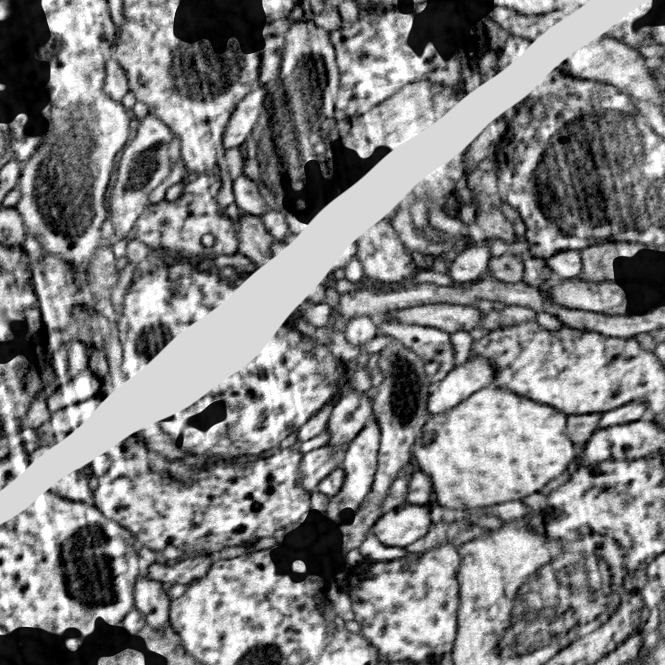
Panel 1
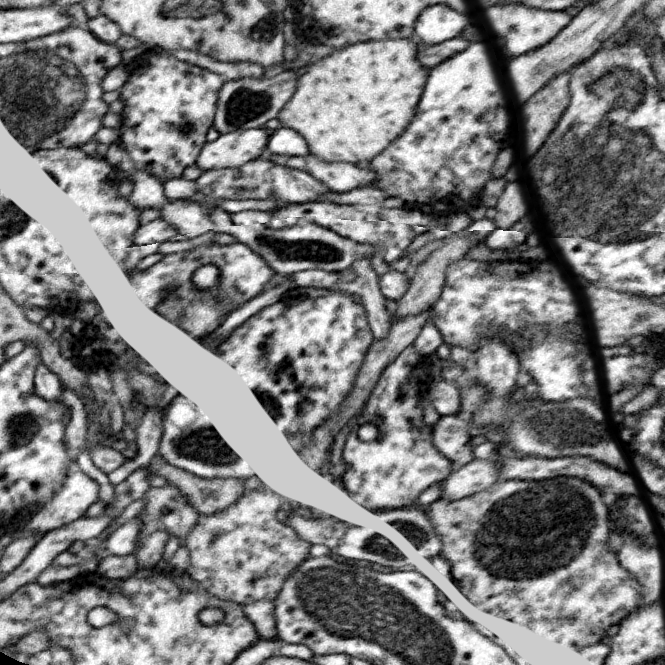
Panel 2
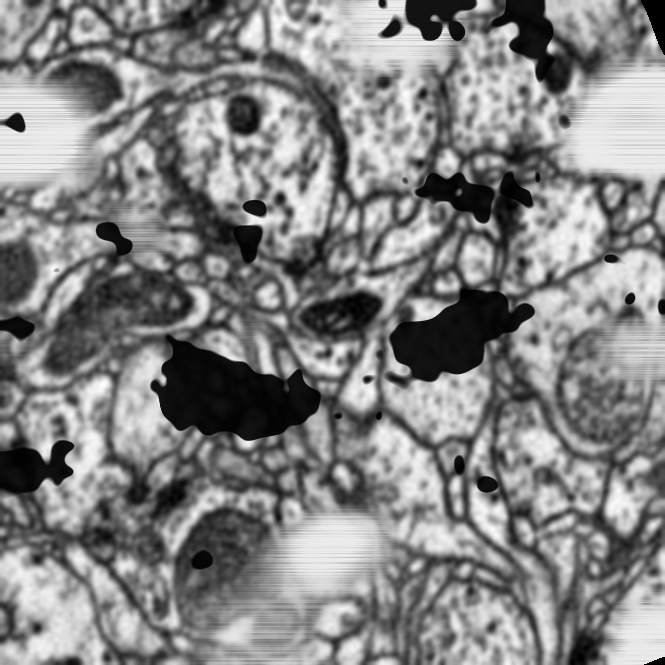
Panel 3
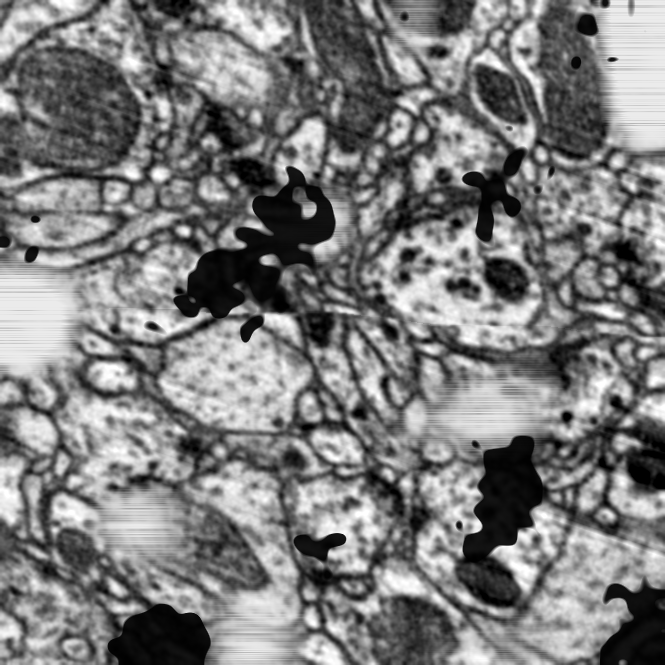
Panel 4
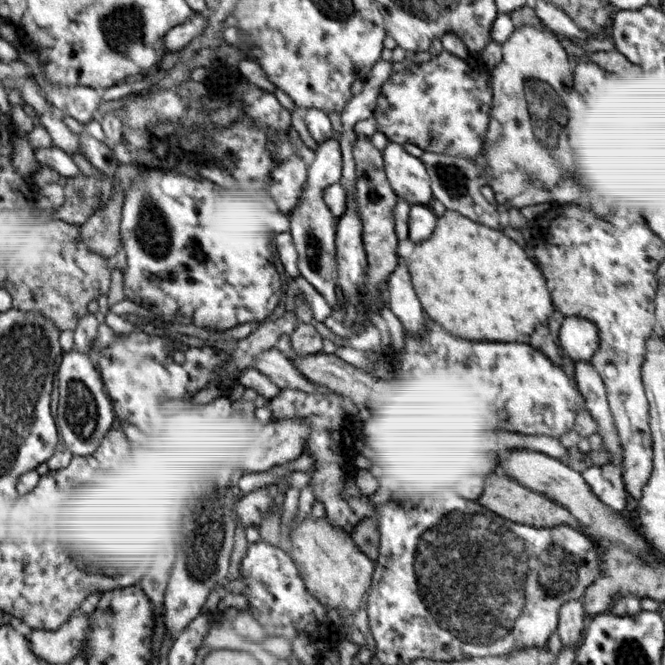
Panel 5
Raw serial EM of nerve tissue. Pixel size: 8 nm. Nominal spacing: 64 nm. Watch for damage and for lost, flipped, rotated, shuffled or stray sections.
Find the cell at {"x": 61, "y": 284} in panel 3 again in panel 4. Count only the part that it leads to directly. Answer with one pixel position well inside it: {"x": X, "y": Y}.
{"x": 409, "y": 73}

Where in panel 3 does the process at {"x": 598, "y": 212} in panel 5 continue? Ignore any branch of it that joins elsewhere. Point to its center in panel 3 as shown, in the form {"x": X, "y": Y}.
{"x": 547, "y": 320}

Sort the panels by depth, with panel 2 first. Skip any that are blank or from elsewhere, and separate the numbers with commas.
2, 5, 4, 1, 3

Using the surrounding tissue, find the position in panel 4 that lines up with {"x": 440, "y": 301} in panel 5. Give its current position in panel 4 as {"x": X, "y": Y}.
{"x": 254, "y": 345}

